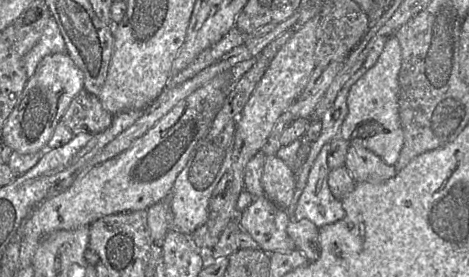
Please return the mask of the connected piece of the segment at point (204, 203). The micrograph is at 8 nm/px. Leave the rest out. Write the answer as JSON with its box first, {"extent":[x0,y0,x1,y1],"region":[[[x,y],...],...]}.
{"extent":[168,160,216,235],"region":[[[191,160],[177,175],[168,203],[171,213],[171,228],[190,235],[208,221],[210,216],[209,200],[216,188],[212,183],[204,190],[196,190],[189,181]]]}

